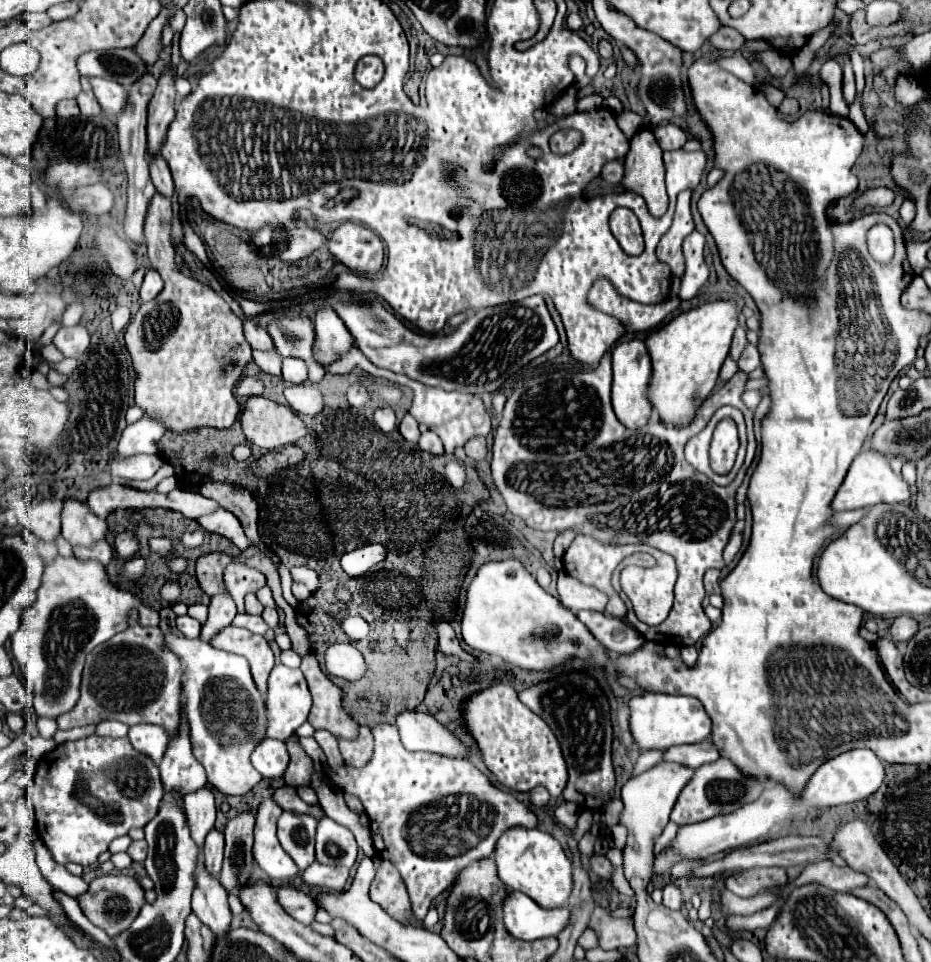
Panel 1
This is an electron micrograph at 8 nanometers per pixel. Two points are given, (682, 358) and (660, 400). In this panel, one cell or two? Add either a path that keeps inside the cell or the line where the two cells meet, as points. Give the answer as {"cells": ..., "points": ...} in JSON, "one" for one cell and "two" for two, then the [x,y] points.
{"cells":"one","points":[[665,387]]}

